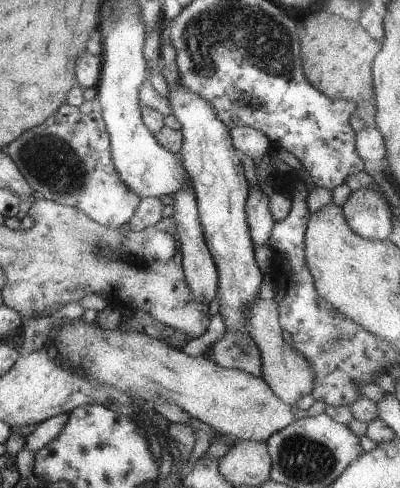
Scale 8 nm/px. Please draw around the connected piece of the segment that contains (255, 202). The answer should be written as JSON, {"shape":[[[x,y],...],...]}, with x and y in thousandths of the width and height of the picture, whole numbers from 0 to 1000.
{"shape":[[[648,377],[625,383],[615,416],[615,447],[638,504],[670,500],[673,482],[690,455],[670,422],[670,408]]]}

